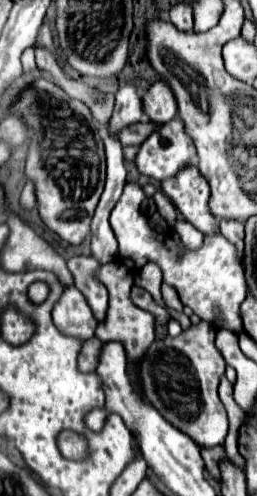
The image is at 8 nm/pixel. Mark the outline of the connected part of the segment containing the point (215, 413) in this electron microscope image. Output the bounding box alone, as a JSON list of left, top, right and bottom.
[140,320,228,448]

